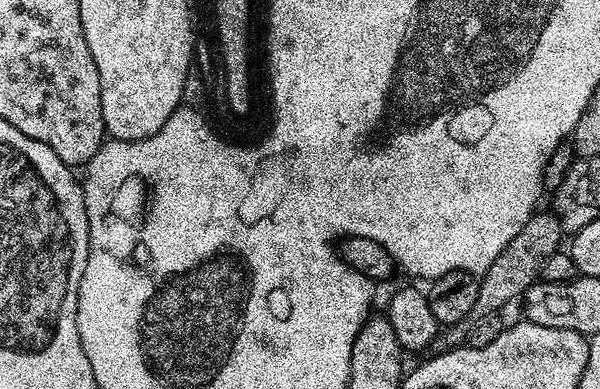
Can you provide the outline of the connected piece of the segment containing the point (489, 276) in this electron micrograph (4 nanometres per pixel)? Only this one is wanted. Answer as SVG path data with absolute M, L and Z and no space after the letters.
M554 213L539 214L532 214L531 219L525 221L521 233L517 233L517 237L513 237L513 241L509 241L509 245L505 245L501 257L497 257L497 261L493 261L493 265L479 279L477 305L473 305L470 313L472 320L502 312L504 310L502 307L506 303L513 302L515 298L516 302L527 294L532 285L540 282L545 269L545 261L549 261L549 257L553 257L553 253L560 250L562 243L559 242L563 238L565 239L565 232L558 215Z

